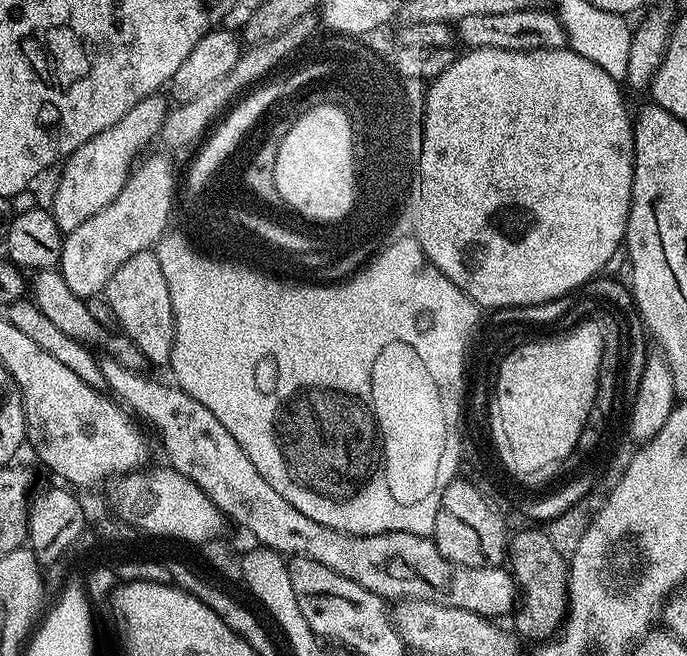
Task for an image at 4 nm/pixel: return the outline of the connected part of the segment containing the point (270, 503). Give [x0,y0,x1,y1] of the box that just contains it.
[99,355,518,618]

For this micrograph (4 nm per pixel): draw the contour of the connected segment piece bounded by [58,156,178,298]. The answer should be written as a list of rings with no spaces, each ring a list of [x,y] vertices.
[[[152,156],[137,167],[122,186],[118,198],[110,206],[102,206],[94,218],[86,218],[82,226],[74,226],[64,238],[58,269],[65,276],[69,288],[83,298],[103,293],[110,278],[134,254],[155,249],[169,231],[173,219],[172,199],[177,199],[177,169],[164,156]]]

